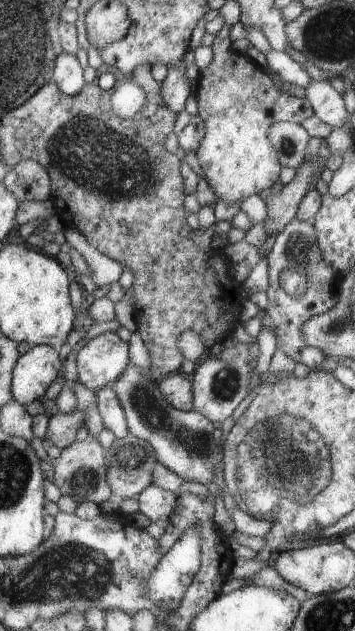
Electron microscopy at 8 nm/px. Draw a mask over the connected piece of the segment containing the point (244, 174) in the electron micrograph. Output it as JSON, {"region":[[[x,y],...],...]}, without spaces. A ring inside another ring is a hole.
{"region":[[[224,26],[214,33],[213,58],[199,72],[197,89],[198,116],[204,121],[205,135],[196,150],[204,179],[214,194],[234,204],[252,194],[260,194],[280,178],[278,153],[271,145],[269,132],[278,121],[301,123],[315,114],[308,99],[284,94],[274,86],[270,76],[247,54],[231,48],[231,26]]]}

